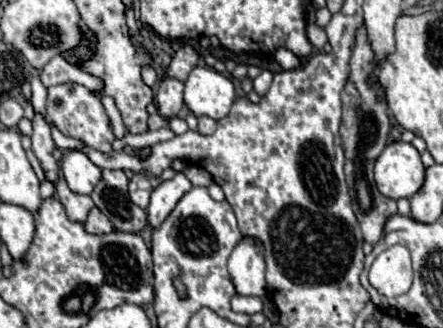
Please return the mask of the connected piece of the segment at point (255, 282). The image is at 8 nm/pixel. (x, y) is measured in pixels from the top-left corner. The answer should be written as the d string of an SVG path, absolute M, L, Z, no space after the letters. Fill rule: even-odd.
M244 239L232 251L228 259L228 271L232 275L234 287L238 295L244 297L264 297L266 281L264 281L264 255L254 239Z

